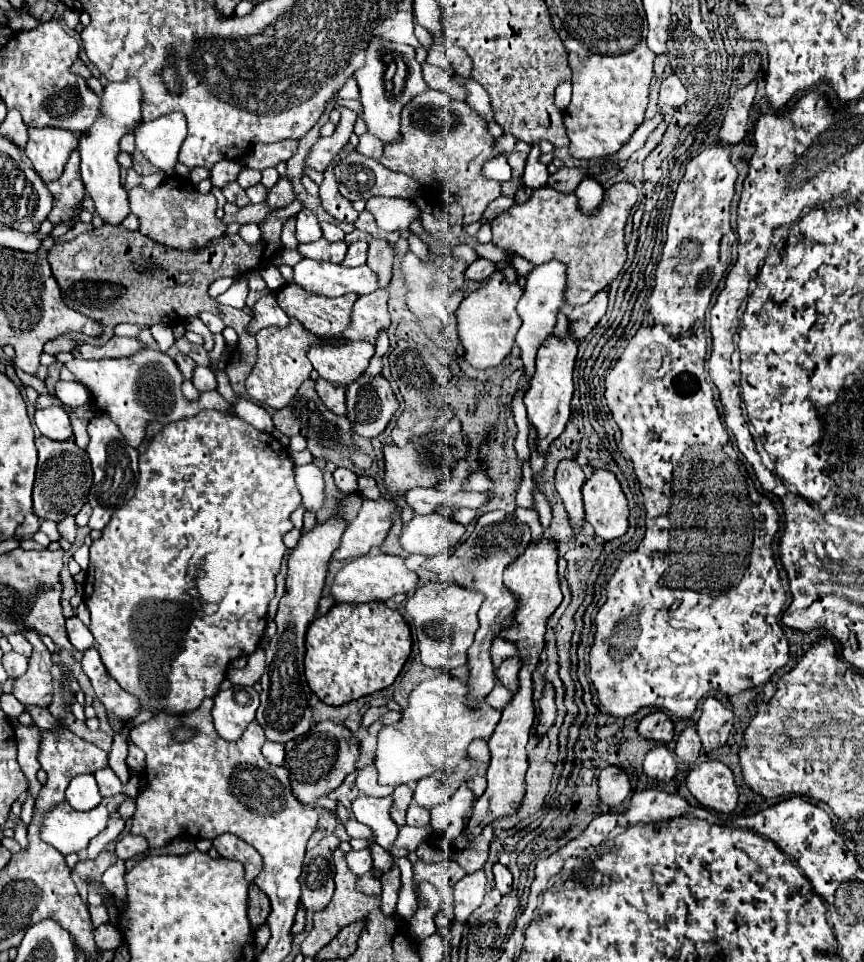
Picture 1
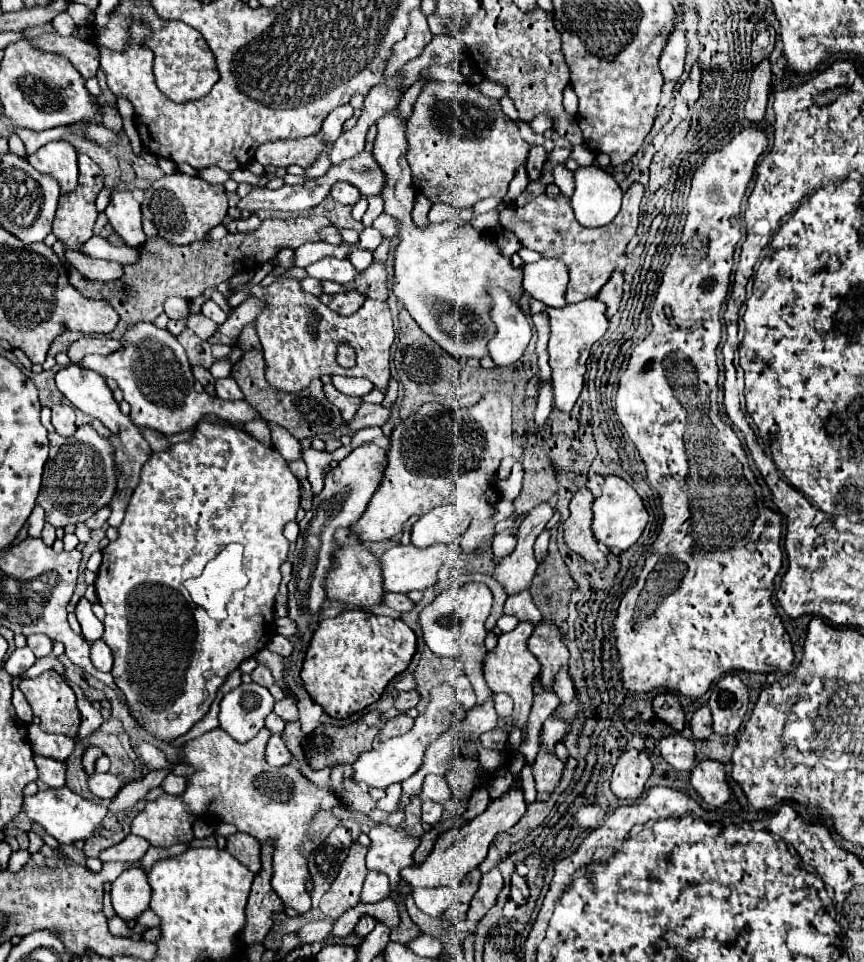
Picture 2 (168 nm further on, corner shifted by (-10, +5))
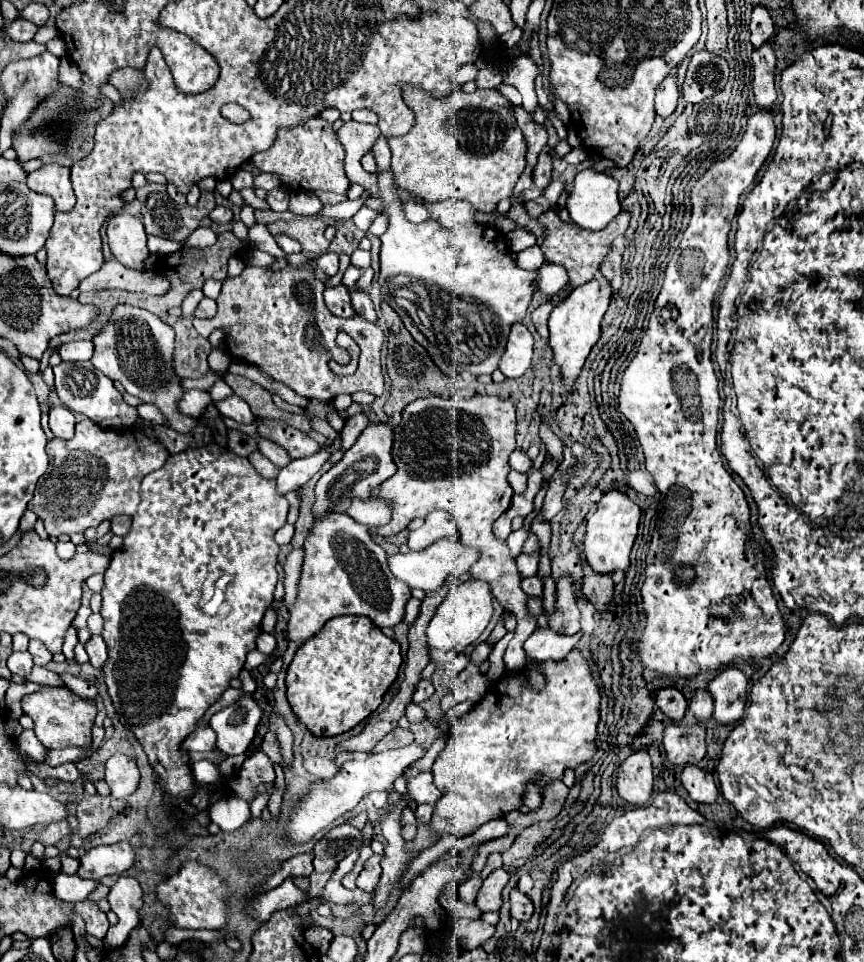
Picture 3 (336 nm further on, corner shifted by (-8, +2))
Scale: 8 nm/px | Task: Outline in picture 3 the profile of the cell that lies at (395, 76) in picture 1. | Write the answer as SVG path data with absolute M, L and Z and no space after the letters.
M392 171L378 173L378 183L378 197L384 199L386 213L390 217L388 231L380 237L382 247L378 281L384 301L398 313L414 341L424 345L424 349L444 375L456 377L462 371L470 371L472 375L492 375L498 369L498 361L506 349L510 327L524 321L526 317L530 299L536 293L538 269L520 269L506 241L502 247L502 233L494 227L484 227L472 221L456 225L454 229L446 229L436 221L424 221L418 225L410 223L404 217L402 201L394 193L396 183Z

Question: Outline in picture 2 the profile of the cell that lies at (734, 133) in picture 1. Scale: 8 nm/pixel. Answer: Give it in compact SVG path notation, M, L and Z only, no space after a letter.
M764 60L762 64L756 66L752 82L750 82L750 94L748 94L748 102L744 108L746 118L752 124L758 124L764 118L766 112L766 104L768 104L768 88L770 88L770 62Z

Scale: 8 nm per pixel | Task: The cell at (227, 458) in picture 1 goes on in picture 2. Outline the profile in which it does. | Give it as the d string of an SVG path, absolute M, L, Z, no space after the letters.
M200 422L188 442L170 446L164 452L150 454L148 462L142 468L140 484L134 490L130 504L126 508L126 516L124 516L122 524L118 526L118 538L102 550L102 564L96 574L98 584L94 582L94 586L96 586L98 600L100 600L102 608L106 610L102 640L110 646L112 656L114 656L114 668L112 668L114 682L126 694L126 702L130 706L132 716L140 722L140 726L146 726L146 730L152 732L156 738L168 742L172 738L186 734L198 720L204 718L204 714L208 712L210 704L216 698L218 688L226 682L228 674L232 670L236 670L242 660L246 660L246 658L254 656L256 652L260 652L262 648L266 648L268 642L272 640L272 636L276 634L276 630L274 630L274 626L276 626L274 624L274 598L278 594L278 586L282 580L280 566L288 560L288 548L290 548L290 542L284 538L284 526L288 522L296 520L298 506L300 506L300 482L288 468L288 462L282 458L282 454L274 446L268 446L268 444L256 440L252 434L238 430L234 426L216 424L216 422Z

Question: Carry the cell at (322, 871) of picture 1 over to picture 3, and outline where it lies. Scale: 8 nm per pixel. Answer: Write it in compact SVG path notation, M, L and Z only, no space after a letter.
M344 823L334 829L330 829L314 847L314 871L326 873L334 871L338 863L350 855L354 849L358 849L364 843L362 829Z

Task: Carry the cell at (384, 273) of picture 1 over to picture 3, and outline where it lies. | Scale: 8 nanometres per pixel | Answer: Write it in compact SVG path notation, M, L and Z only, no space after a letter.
M354 289L354 291L350 293L350 297L352 297L352 307L356 309L356 315L358 315L358 317L364 315L366 321L376 321L376 311L374 311L372 299L370 299L370 295L368 295L366 291Z

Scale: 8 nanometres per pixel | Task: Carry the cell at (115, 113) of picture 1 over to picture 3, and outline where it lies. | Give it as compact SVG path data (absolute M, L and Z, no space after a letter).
M118 213L114 215L110 221L108 221L108 245L110 245L110 251L112 255L128 269L134 269L134 271L154 271L154 265L150 269L144 267L150 251L146 247L146 231L144 231L144 225L138 217L134 215L128 215L128 213Z

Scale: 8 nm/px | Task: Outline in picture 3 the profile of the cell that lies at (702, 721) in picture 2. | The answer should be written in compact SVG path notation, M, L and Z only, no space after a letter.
M708 687L696 689L692 693L692 699L690 699L690 711L694 713L694 717L704 723L712 717L712 709L714 709L714 699L708 693Z

